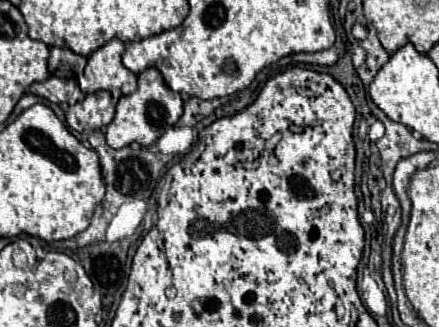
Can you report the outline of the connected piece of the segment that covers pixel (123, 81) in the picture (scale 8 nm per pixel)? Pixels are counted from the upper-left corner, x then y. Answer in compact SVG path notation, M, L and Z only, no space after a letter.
M112 38L94 54L88 56L88 64L84 70L84 76L88 80L86 92L110 90L114 98L120 98L132 94L138 88L136 74L122 64L122 54L124 54L122 40Z

